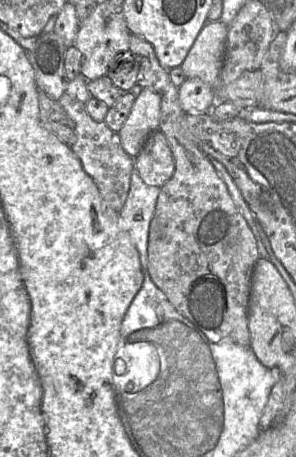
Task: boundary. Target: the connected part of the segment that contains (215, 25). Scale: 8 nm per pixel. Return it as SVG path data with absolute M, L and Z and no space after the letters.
M221 20L207 22L188 51L180 68L187 78L200 79L202 82L220 88L219 74L222 69L228 26Z

